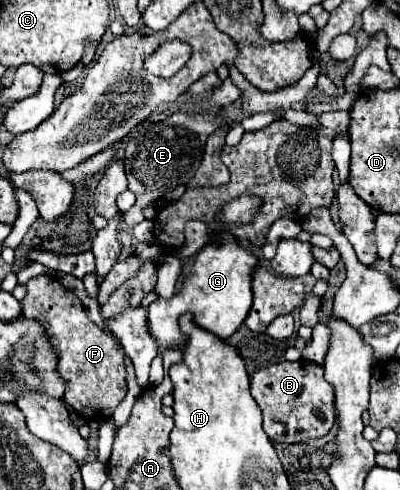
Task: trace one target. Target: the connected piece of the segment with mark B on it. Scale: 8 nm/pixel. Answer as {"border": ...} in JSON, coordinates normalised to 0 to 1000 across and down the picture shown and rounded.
{"border":[[[748,733],[738,741],[713,737],[693,741],[663,753],[648,753],[628,769],[628,806],[643,818],[643,827],[658,839],[658,876],[683,900],[713,900],[713,904],[738,904],[738,900],[778,900],[818,888],[828,871],[838,867],[838,790],[818,782],[808,749],[793,749],[793,741],[773,741],[763,733]]]}

